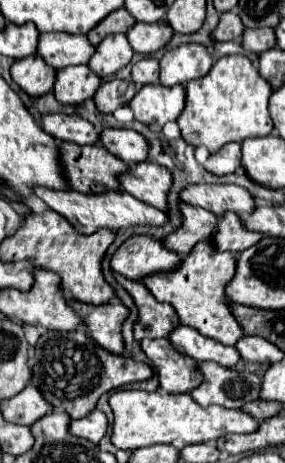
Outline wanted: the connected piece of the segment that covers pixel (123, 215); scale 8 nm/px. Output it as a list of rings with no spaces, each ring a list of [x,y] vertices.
[[[33,187],[33,193],[45,201],[55,213],[63,215],[77,231],[89,235],[101,227],[117,231],[119,227],[131,227],[131,225],[163,225],[167,221],[167,215],[127,191],[103,191],[103,195],[91,195],[91,193],[81,193],[75,189],[65,189],[65,191],[55,191],[49,187]]]

